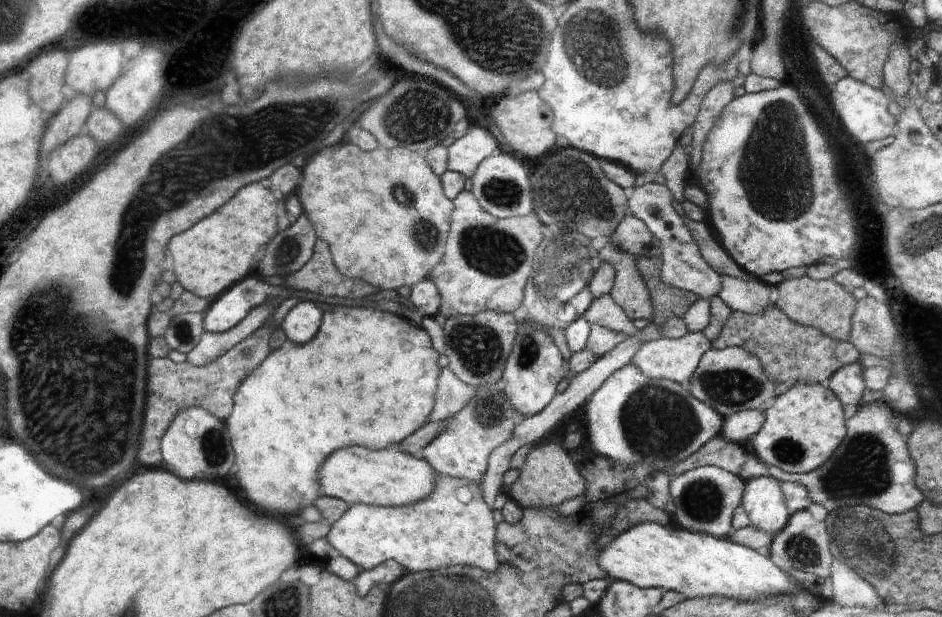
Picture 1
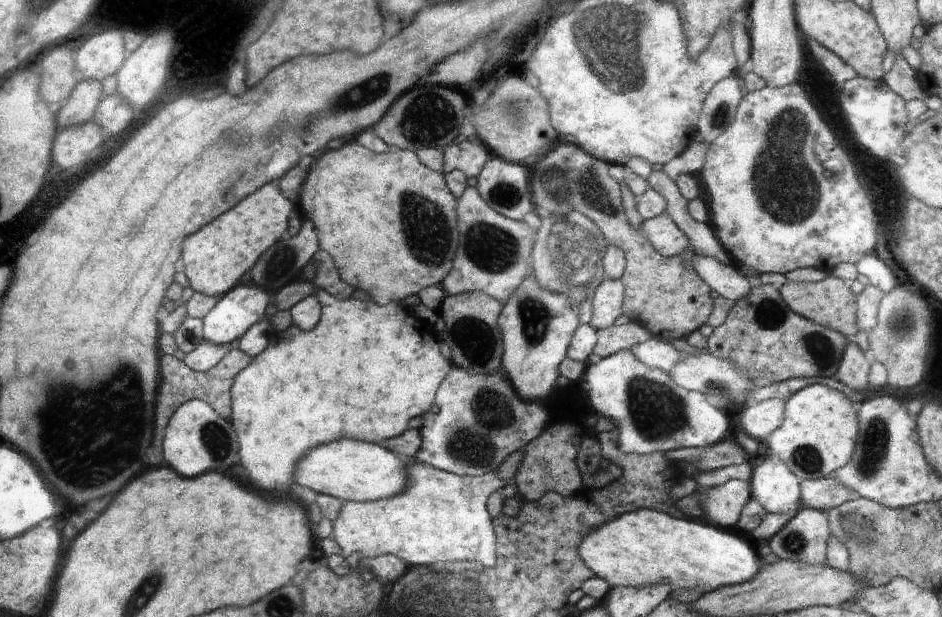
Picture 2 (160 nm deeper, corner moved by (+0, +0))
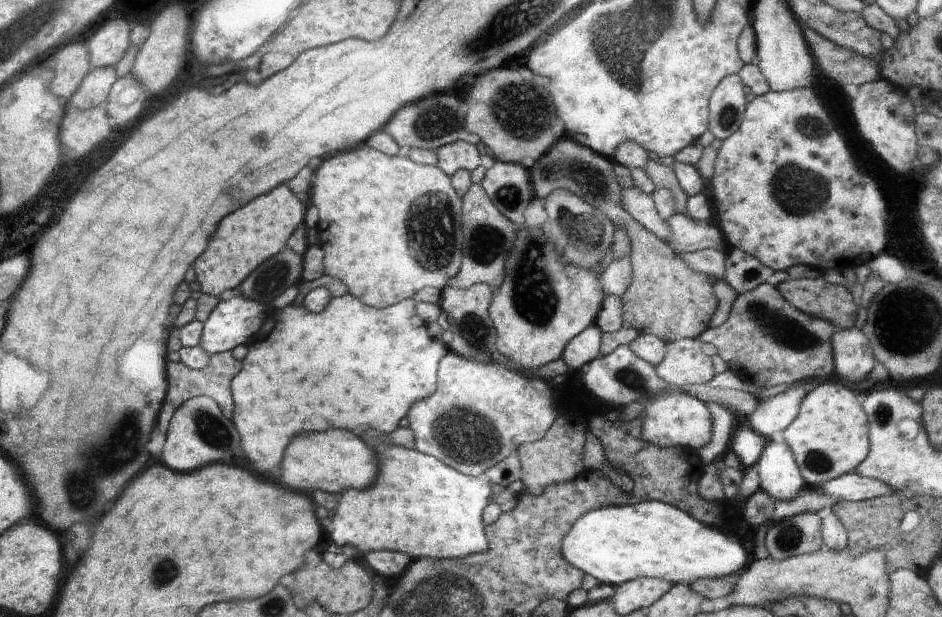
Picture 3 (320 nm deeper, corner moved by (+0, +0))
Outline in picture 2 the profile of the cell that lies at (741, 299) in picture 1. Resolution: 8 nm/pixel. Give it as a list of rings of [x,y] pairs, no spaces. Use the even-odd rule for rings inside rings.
[[[694,253],[691,264],[696,274],[711,288],[714,295],[736,302],[753,287],[748,280],[737,272],[733,264],[726,264],[716,257]]]

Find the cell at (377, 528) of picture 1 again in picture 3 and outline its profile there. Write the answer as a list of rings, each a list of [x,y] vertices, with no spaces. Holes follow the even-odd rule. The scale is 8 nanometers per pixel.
[[[390,446],[380,454],[380,480],[372,488],[342,492],[340,501],[328,520],[328,537],[338,546],[356,547],[361,555],[372,551],[398,550],[412,558],[462,558],[484,553],[490,547],[484,536],[482,512],[492,501],[492,484],[448,468],[440,460],[426,456],[415,448]]]

